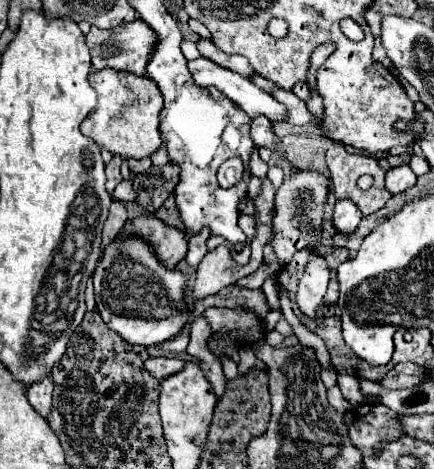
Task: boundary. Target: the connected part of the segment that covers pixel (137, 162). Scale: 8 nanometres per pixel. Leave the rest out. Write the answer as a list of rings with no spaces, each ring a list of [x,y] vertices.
[[[129,159],[129,169],[131,169],[131,175],[139,175],[139,173],[145,173],[147,169],[151,167],[151,159]]]

